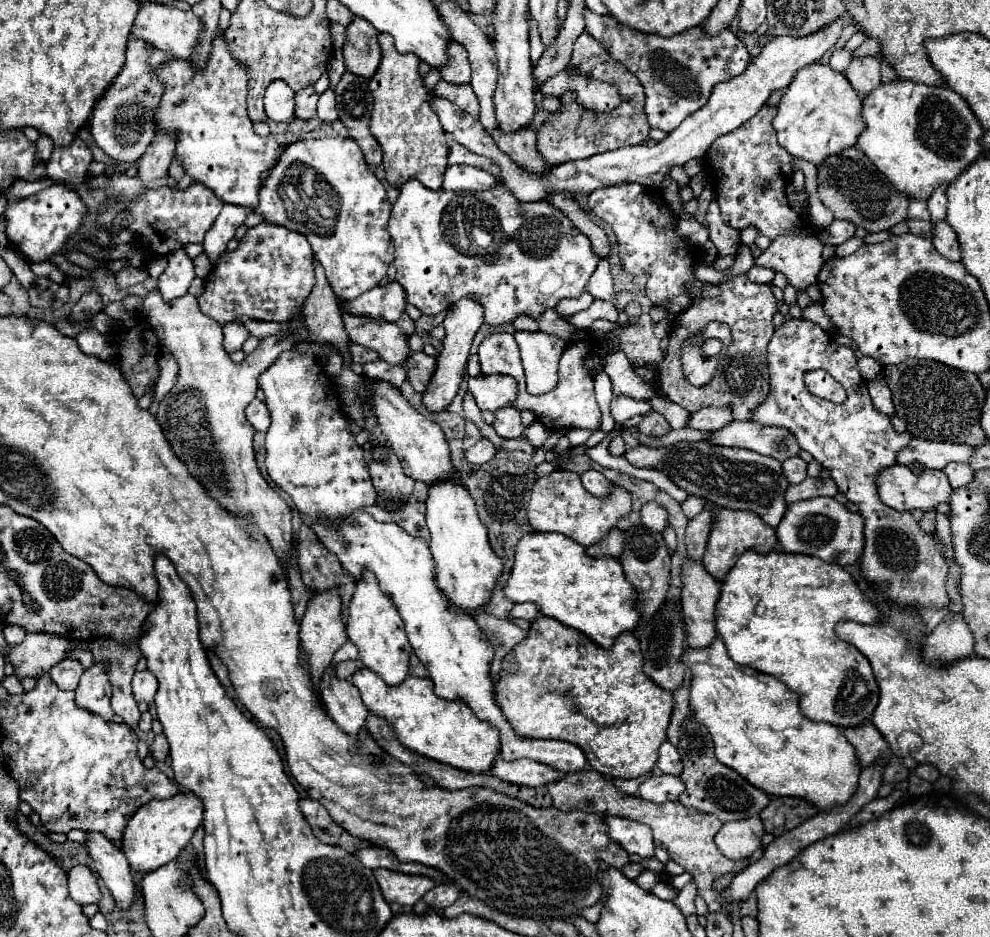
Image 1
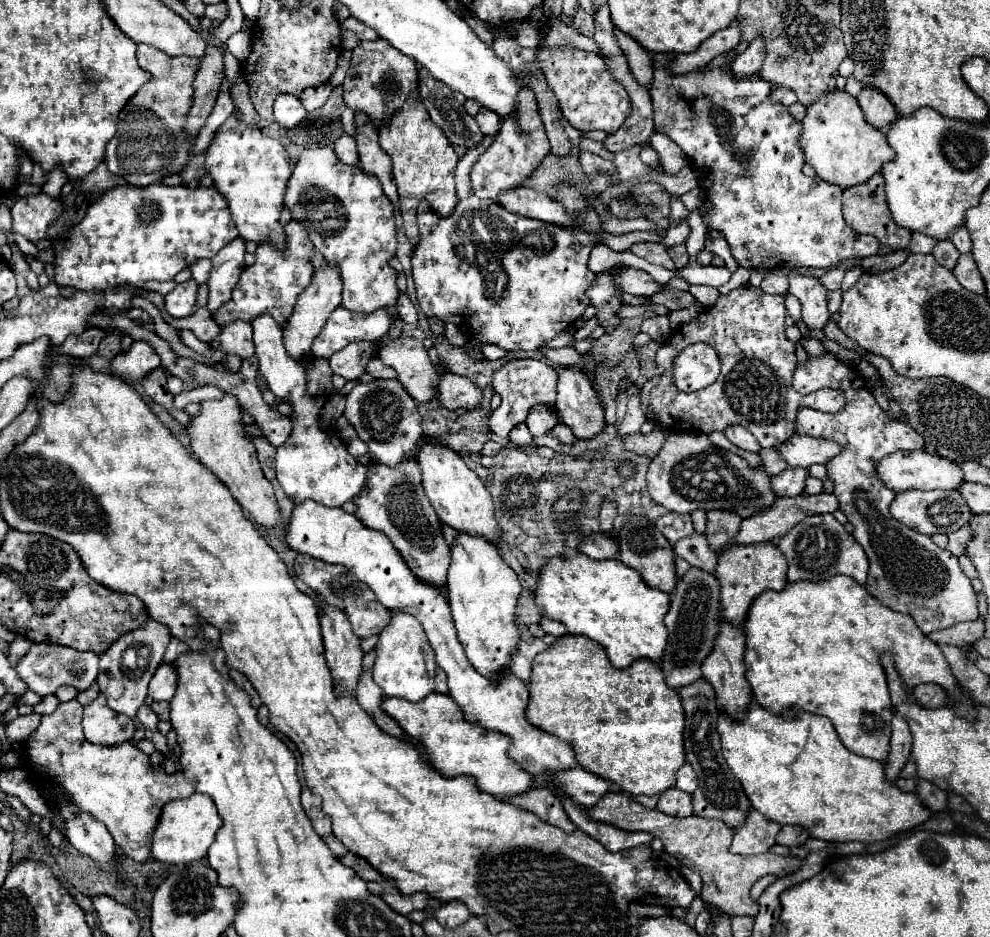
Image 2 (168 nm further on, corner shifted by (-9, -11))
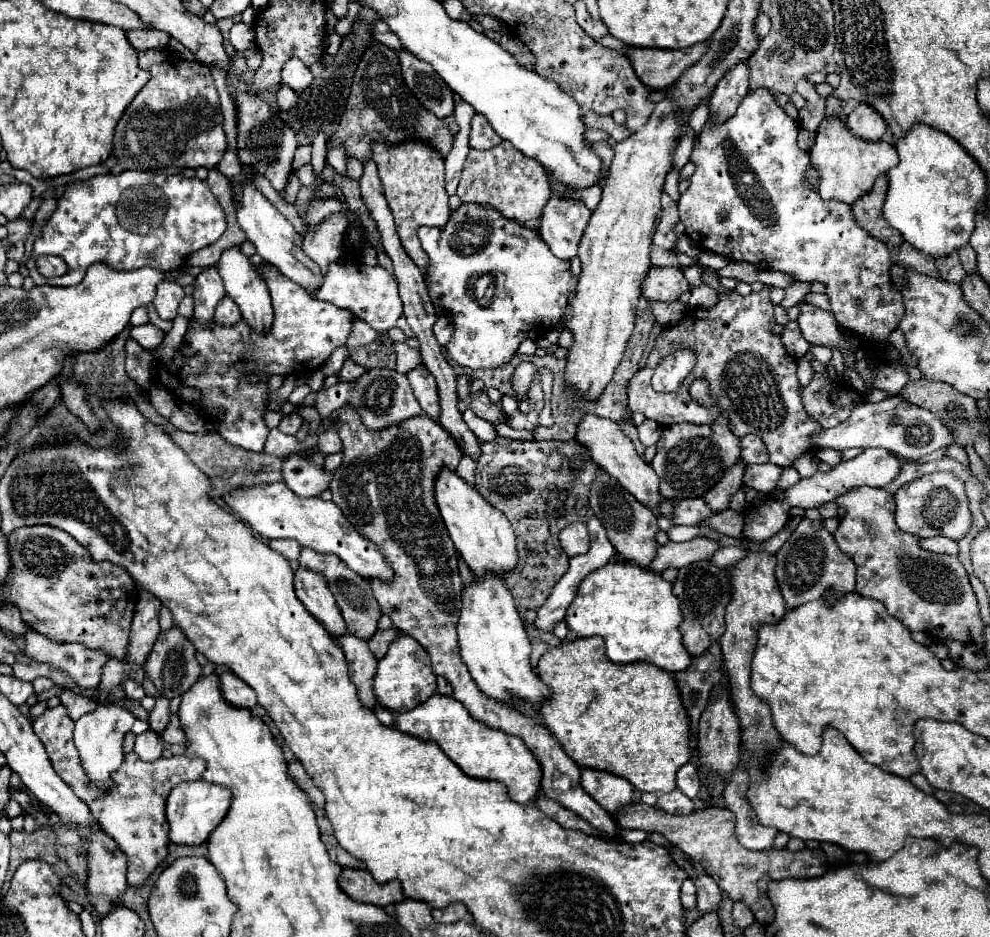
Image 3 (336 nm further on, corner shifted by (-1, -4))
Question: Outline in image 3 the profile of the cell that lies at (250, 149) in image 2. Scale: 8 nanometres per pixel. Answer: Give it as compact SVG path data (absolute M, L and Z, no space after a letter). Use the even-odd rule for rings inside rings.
M233 181L235 187L241 187L241 205L235 209L237 211L237 221L241 229L247 233L249 241L257 247L257 255L265 261L275 265L285 277L289 277L293 283L299 283L311 297L317 295L317 289L323 285L323 277L319 273L319 267L313 265L313 261L303 253L301 249L301 235L293 229L293 225L271 205L261 191L257 191L251 183L237 183Z

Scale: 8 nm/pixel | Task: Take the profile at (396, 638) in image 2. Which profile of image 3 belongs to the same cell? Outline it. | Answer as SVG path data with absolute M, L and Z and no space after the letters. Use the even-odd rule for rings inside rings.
M401 633L391 643L387 655L379 661L375 675L377 701L393 713L403 713L421 705L421 701L427 701L435 693L435 689L437 689L437 675L433 675L427 651L411 635Z

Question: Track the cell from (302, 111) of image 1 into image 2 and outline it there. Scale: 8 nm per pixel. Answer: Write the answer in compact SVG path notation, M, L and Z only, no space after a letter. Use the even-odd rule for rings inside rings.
M323 84L323 86L319 86L319 88L307 88L307 90L303 90L303 96L299 96L303 108L305 108L307 112L319 110L319 108L327 102L327 98L329 98L329 94L331 94L331 88L333 88L331 84Z

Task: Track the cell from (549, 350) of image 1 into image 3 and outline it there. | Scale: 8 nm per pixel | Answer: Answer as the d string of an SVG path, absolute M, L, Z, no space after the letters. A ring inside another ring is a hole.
M587 413L581 423L577 425L577 441L583 443L589 451L591 451L591 459L605 469L611 477L615 477L631 495L637 497L639 503L647 505L649 509L657 507L661 503L661 495L659 495L659 477L655 475L655 471L651 469L649 463L643 461L643 457L637 455L635 445L631 443L631 439L627 439L623 435L623 431L619 429L617 423L591 415Z

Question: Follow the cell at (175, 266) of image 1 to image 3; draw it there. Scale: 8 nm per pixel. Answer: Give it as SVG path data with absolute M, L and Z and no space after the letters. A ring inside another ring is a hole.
M163 281L157 285L157 295L153 299L153 307L161 319L173 321L177 317L179 301L183 299L183 287L175 281Z

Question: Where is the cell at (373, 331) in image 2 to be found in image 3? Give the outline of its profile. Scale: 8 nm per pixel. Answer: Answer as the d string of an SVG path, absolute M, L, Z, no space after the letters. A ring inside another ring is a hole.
M267 265L267 269L263 269L263 277L265 277L265 283L269 285L269 291L271 291L273 315L275 315L269 335L255 333L243 319L235 325L229 325L229 327L219 325L217 321L209 321L207 327L203 327L197 323L195 317L191 317L183 345L177 349L173 359L167 363L157 363L157 367L155 367L157 381L161 381L161 385L165 389L169 389L179 401L191 403L191 405L203 403L205 415L209 417L209 421L219 423L217 433L227 443L241 447L241 449L247 449L247 451L255 451L255 453L263 451L263 445L265 445L267 435L269 435L269 427L265 425L265 419L263 419L265 409L267 409L267 395L269 395L267 381L269 381L269 377L271 375L303 375L305 377L311 371L319 369L335 347L345 345L347 335L349 335L351 325L353 325L353 313L347 313L345 309L339 309L331 303L317 301L317 299L309 297L305 289L291 283L273 265Z

